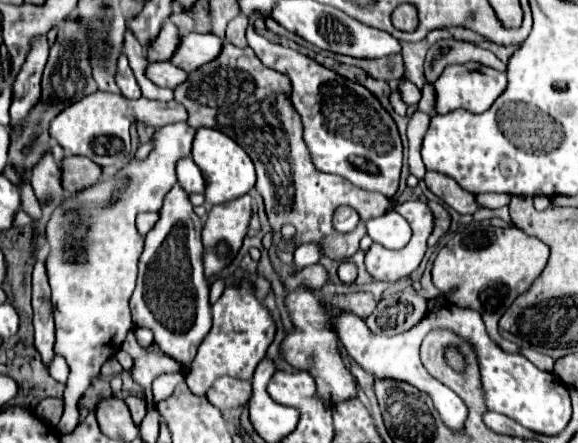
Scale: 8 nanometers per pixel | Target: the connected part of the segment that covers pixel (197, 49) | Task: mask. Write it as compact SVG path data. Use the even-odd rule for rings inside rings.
M186 34L182 36L176 56L172 56L172 64L178 64L182 70L192 72L202 64L216 60L222 52L222 46L224 40L216 34Z

